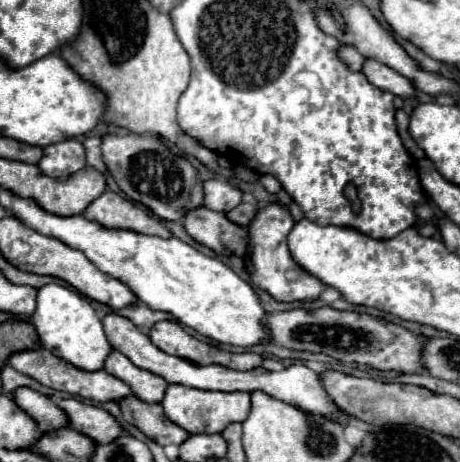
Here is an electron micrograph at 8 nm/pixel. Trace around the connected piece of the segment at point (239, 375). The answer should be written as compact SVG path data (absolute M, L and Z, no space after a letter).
M108 314L102 318L104 324L104 332L112 344L114 350L122 352L124 356L128 356L138 368L150 370L158 376L162 376L168 384L182 384L182 386L190 386L190 388L200 388L200 390L220 390L220 392L264 392L276 400L282 400L286 404L292 404L296 408L302 408L304 412L314 412L320 416L326 416L328 420L334 420L342 426L348 424L348 414L342 412L328 396L326 388L320 382L320 376L310 370L304 364L292 364L280 372L270 372L266 368L254 368L248 372L238 372L238 370L230 370L230 368L222 368L218 364L210 364L210 366L196 366L190 364L188 360L182 360L178 356L170 356L166 352L162 352L160 348L156 348L152 344L152 340L138 330L128 318L120 316L120 314Z

